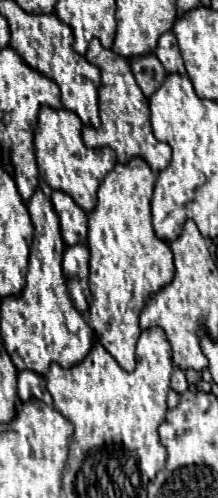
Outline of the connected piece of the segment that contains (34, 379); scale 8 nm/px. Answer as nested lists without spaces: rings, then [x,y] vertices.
[[[25,369],[19,373],[19,399],[27,401],[31,397],[37,397],[45,401],[47,405],[51,405],[51,395],[47,393],[47,387],[43,385],[43,377],[35,371]]]

